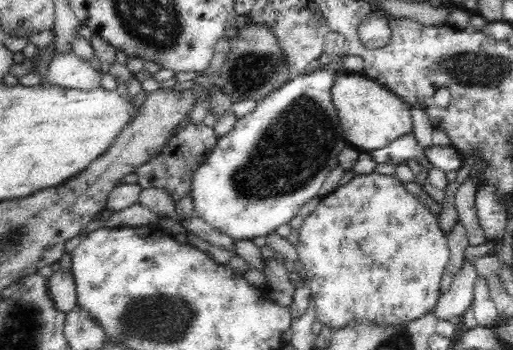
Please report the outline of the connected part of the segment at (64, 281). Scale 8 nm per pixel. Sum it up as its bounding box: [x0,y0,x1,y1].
[47,267,77,312]

